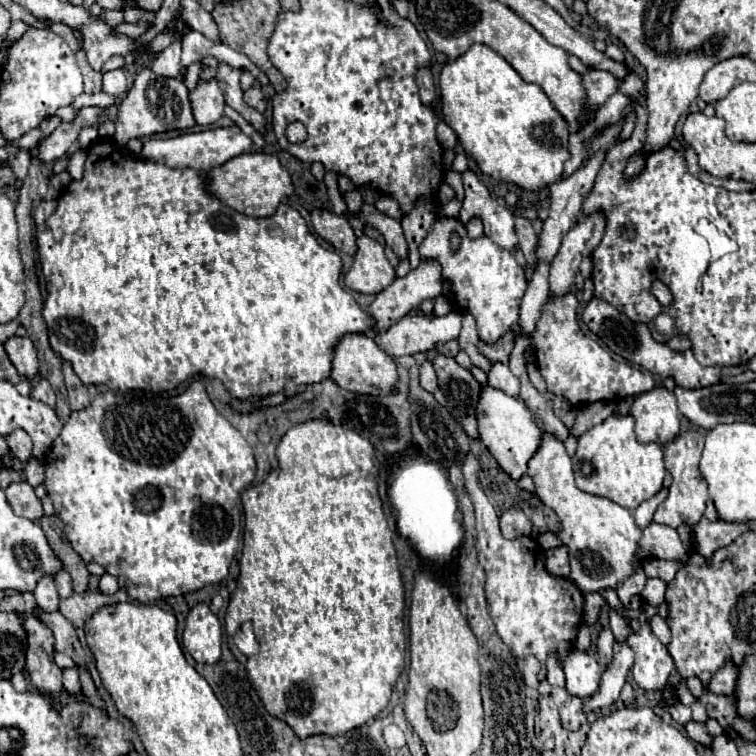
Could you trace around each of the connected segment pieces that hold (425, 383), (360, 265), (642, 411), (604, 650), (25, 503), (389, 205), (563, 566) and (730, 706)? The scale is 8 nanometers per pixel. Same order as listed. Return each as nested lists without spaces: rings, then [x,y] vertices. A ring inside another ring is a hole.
[[[430,362],[420,364],[420,386],[428,392],[436,392],[436,388],[438,388],[436,374],[434,374],[434,368],[432,368]]]
[[[360,236],[356,244],[358,252],[354,256],[352,268],[344,276],[344,284],[362,294],[378,294],[396,278],[394,268],[384,256],[384,246],[374,238]]]
[[[656,386],[634,398],[630,414],[636,420],[636,436],[640,442],[656,442],[660,446],[676,438],[680,430],[680,418],[674,392],[664,386]]]
[[[606,626],[600,630],[598,638],[596,638],[596,648],[598,648],[598,656],[600,656],[600,662],[610,662],[612,658],[612,646],[614,646],[614,634],[612,630]]]
[[[16,482],[6,488],[6,498],[12,510],[28,520],[40,520],[44,516],[42,504],[38,504],[38,498],[34,494],[34,488],[28,482]]]
[[[380,196],[374,206],[376,206],[378,212],[382,212],[382,214],[386,214],[386,216],[392,216],[392,218],[396,218],[396,220],[402,218],[402,212],[400,212],[396,200],[390,198],[390,196]]]
[[[566,546],[546,550],[546,570],[552,576],[560,576],[560,578],[570,576],[570,562],[568,562],[568,548]]]
[[[704,692],[700,696],[700,702],[706,706],[708,716],[716,718],[722,728],[732,726],[732,720],[736,716],[736,696],[714,696],[710,692]]]

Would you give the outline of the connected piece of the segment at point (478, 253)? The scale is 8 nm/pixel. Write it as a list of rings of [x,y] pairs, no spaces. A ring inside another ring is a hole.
[[[436,214],[432,230],[420,244],[420,258],[422,260],[434,260],[442,268],[442,278],[450,280],[452,290],[448,296],[448,302],[452,308],[460,314],[468,312],[474,316],[478,326],[478,336],[486,344],[496,344],[500,338],[504,338],[510,328],[518,322],[518,308],[520,300],[526,290],[526,276],[524,268],[514,260],[514,254],[506,248],[496,246],[488,236],[480,236],[472,240],[466,234],[466,228],[456,218],[446,218]],[[458,232],[462,238],[460,250],[450,250],[450,234]]]

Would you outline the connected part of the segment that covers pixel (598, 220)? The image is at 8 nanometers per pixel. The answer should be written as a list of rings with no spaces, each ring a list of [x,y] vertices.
[[[600,212],[582,216],[578,224],[564,236],[556,258],[550,264],[550,292],[552,298],[574,292],[574,278],[580,260],[590,256],[604,234],[604,216]]]

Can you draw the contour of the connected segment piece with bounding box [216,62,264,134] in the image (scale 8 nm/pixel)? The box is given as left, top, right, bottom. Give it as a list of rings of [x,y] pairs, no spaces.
[[[220,62],[218,64],[218,70],[216,70],[216,80],[218,80],[218,86],[224,94],[224,100],[228,106],[232,106],[246,122],[250,122],[258,132],[264,134],[264,116],[250,108],[246,102],[244,102],[244,92],[240,88],[240,70]]]

